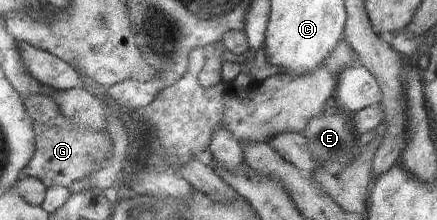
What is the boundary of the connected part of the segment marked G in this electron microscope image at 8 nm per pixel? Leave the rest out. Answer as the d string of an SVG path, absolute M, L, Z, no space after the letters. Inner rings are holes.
M32 93L32 95L24 97L24 105L26 111L32 116L36 151L26 167L20 171L19 179L35 177L43 181L47 187L63 185L68 188L74 181L86 179L109 164L113 157L113 144L107 130L98 131L98 129L90 129L90 127L72 125L72 122L68 121L63 113L60 113L55 101L42 93Z

